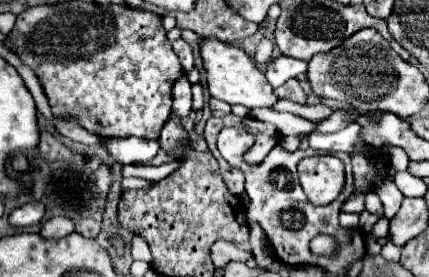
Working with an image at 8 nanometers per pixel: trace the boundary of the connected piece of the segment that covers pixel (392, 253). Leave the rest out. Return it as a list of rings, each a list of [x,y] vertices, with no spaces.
[[[387,241],[385,245],[383,245],[383,249],[381,249],[381,255],[387,259],[387,261],[399,261],[399,257],[401,257],[401,247],[399,245],[395,245],[395,243],[391,243],[391,241]]]

